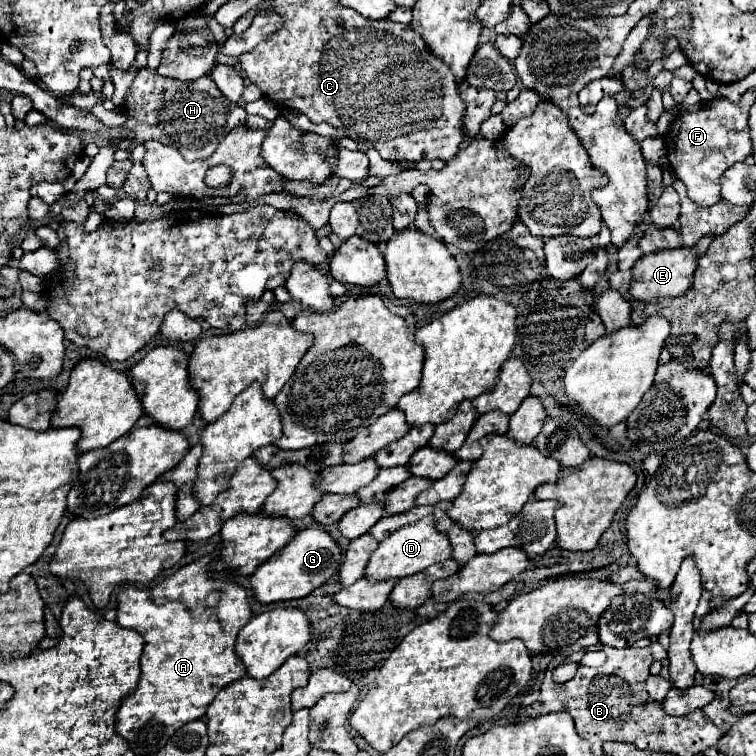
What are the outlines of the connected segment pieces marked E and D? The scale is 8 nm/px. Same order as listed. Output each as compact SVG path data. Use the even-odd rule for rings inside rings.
M679 247L679 249L671 249L671 251L659 251L659 253L649 253L647 257L641 257L633 271L633 281L629 287L631 299L633 301L657 301L661 297L677 297L681 293L685 293L691 287L693 281L693 273L697 269L697 257L695 257L695 249L687 249L687 247Z
M427 515L421 521L405 525L401 529L397 529L395 533L391 533L389 537L385 537L379 543L377 551L371 555L367 569L365 569L365 577L369 577L373 583L379 583L385 579L403 579L403 577L415 575L435 563L443 563L449 557L451 557L449 539L435 529L433 517Z

